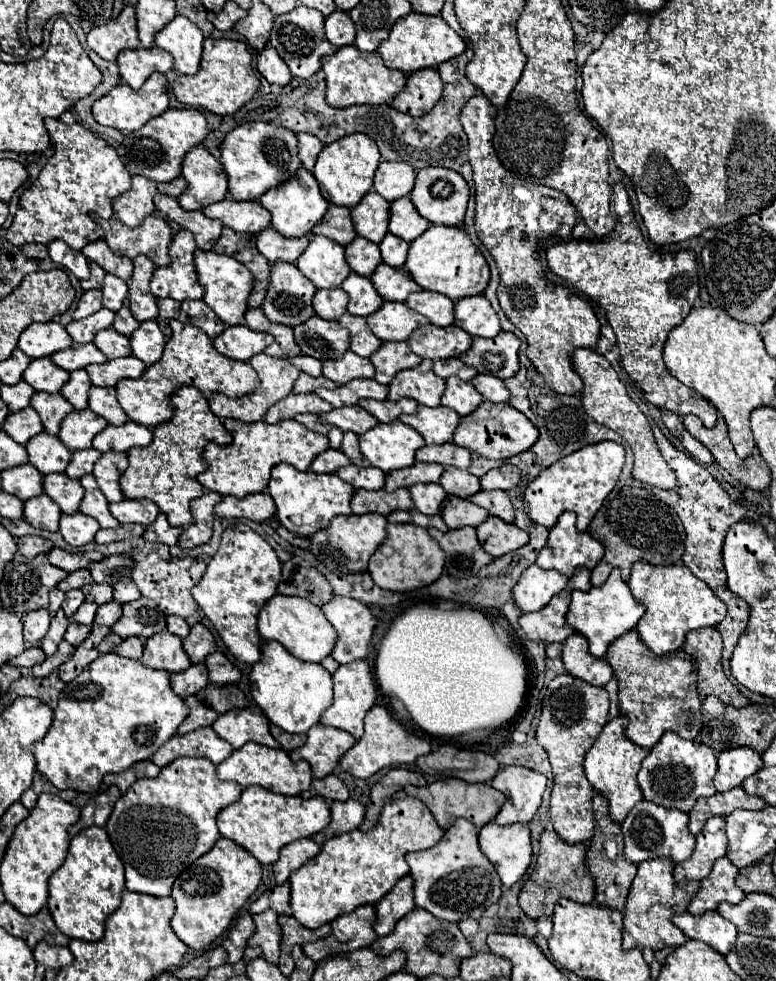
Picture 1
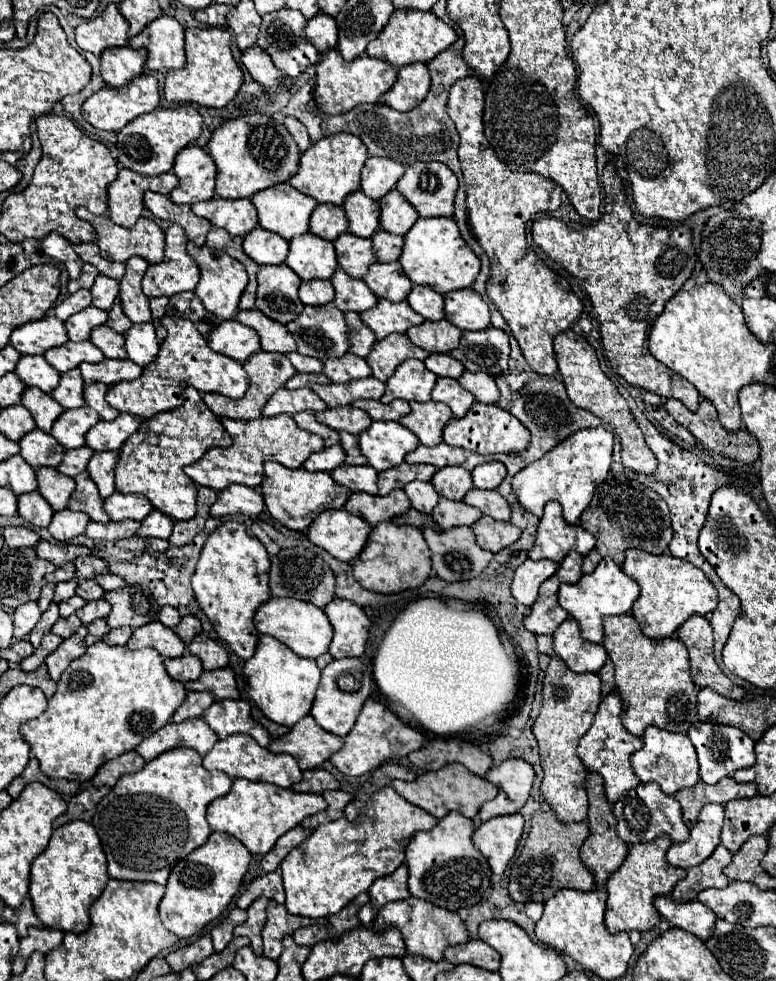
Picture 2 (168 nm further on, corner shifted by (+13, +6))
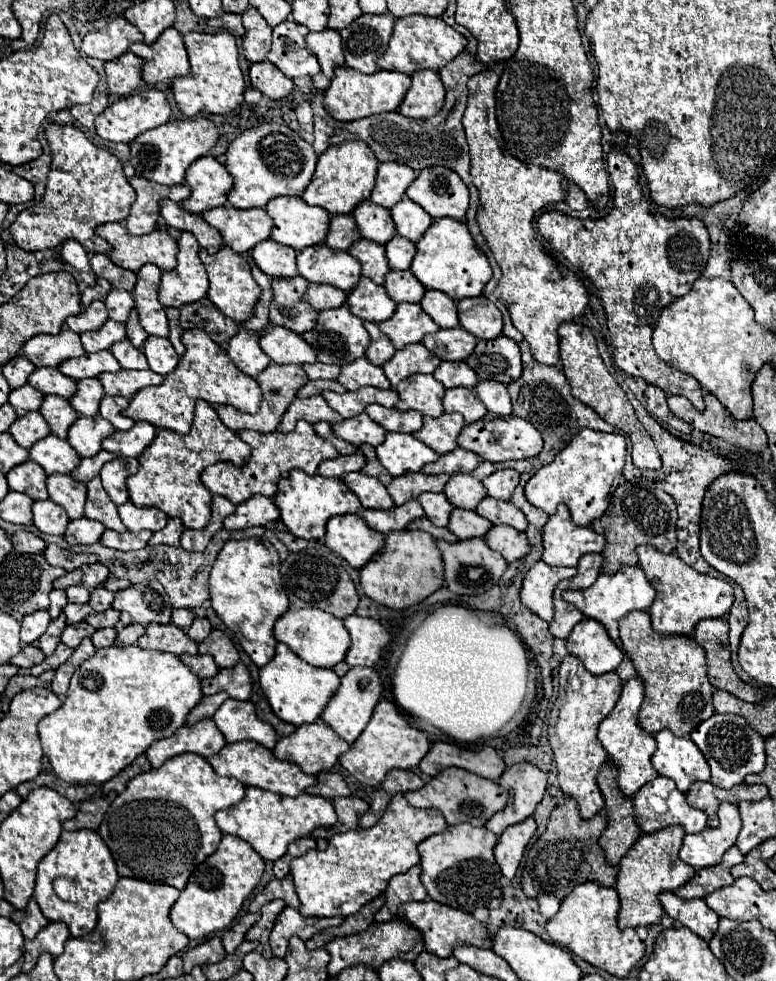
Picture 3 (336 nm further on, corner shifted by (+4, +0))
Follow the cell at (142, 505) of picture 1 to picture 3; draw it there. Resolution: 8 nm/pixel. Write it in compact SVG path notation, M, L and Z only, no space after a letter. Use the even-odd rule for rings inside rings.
M130 501L120 505L118 513L120 513L122 523L128 527L128 531L142 531L142 529L158 531L168 521L166 513L162 513L160 509L154 509L154 507L136 507Z

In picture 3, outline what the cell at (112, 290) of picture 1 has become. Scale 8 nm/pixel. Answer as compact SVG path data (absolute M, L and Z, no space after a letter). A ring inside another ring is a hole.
M112 289L106 299L106 309L108 309L108 317L114 319L114 321L120 321L124 323L128 319L128 313L130 309L134 307L134 299L132 299L132 293L128 291L120 291L120 289Z

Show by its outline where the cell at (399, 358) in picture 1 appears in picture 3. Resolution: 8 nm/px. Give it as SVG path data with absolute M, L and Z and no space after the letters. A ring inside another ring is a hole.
M422 343L406 345L404 349L398 349L392 359L388 359L382 369L390 381L392 387L396 387L402 379L414 375L414 373L434 373L434 369L440 365L440 359L432 355Z

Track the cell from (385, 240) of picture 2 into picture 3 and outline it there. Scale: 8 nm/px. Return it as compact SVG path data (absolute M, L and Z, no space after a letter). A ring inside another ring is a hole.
M400 235L392 237L386 243L386 257L388 257L390 269L410 269L414 255L416 255L416 245Z

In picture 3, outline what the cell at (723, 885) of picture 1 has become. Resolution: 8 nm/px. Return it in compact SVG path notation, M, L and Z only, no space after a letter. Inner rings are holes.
M730 847L718 865L696 871L696 875L684 887L680 887L676 891L676 895L686 901L688 899L706 899L716 889L722 889L722 887L728 887L734 883L730 870L742 861L744 861L744 855L738 851L738 847Z

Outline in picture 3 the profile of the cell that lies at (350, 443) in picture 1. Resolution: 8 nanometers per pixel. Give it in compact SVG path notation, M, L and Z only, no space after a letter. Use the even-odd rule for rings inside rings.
M360 445L360 451L366 455L366 465L362 467L362 473L366 473L366 475L374 475L374 477L378 477L384 485L388 485L390 481L392 481L392 477L388 475L388 471L380 465L380 461L376 459L376 451L374 451L374 447L372 445Z

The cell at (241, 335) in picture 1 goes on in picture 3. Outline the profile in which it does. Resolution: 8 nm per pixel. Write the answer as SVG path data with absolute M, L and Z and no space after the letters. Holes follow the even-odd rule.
M240 327L238 333L226 345L228 357L234 361L238 369L242 369L250 377L256 377L270 365L270 359L258 347L258 337L260 337L258 333Z

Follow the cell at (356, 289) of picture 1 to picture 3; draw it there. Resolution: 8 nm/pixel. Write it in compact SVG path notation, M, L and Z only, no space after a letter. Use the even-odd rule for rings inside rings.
M360 277L358 287L348 293L346 305L356 317L374 323L388 319L396 309L396 303L386 295L386 289L382 285L370 283L366 277Z

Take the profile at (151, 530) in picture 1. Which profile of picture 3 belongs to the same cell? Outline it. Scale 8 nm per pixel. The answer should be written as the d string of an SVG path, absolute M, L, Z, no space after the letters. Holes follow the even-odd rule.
M170 517L166 527L156 531L150 539L150 543L158 545L158 543L164 543L164 545L172 545L172 547L180 547L180 533L184 531L184 525L178 517Z

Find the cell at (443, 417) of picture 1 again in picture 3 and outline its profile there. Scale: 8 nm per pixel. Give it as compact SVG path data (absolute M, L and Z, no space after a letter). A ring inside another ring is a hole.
M444 413L442 417L424 417L424 425L414 433L416 439L432 447L438 455L456 449L456 437L462 431L466 421L458 413Z

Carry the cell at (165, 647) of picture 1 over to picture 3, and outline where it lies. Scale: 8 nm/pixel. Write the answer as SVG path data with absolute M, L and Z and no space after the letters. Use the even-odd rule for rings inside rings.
M148 625L146 633L138 639L142 649L156 649L168 653L196 653L196 643L176 625Z

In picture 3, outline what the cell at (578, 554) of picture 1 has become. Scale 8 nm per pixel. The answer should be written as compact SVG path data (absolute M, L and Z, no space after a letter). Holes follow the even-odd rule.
M560 505L556 515L544 525L544 555L542 561L558 567L576 567L578 559L586 553L600 553L604 549L604 537L590 527L578 527L572 523L566 505Z

